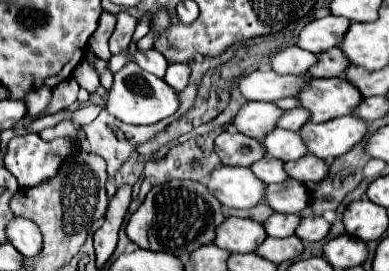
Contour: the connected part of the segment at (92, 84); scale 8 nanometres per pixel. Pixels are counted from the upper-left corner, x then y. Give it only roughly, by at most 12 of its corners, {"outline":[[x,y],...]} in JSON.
{"outline":[[86,60],[72,76],[90,94],[100,86],[97,71]]}

